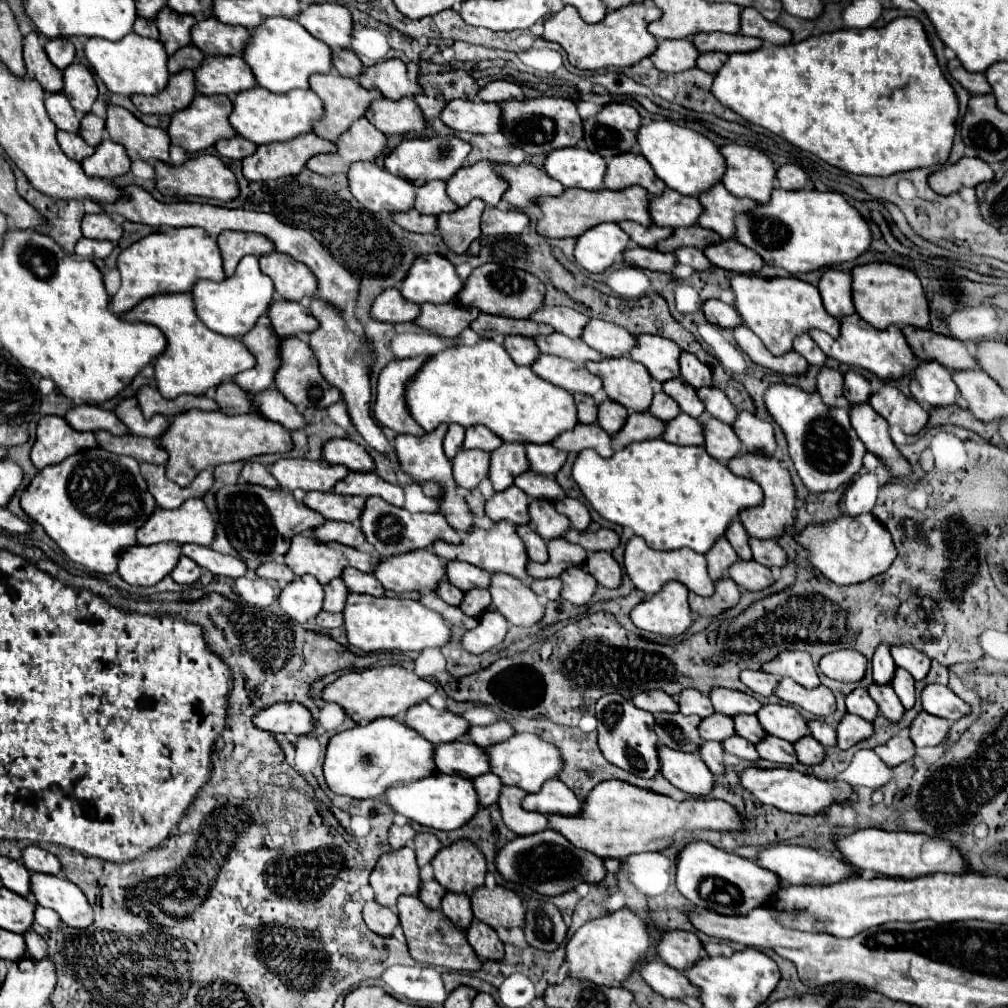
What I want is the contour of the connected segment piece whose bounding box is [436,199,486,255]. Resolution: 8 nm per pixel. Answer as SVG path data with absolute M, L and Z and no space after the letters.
M472 199L466 207L460 207L456 213L442 213L436 217L438 231L450 251L460 255L468 249L474 239L480 237L480 217L484 207L484 201Z

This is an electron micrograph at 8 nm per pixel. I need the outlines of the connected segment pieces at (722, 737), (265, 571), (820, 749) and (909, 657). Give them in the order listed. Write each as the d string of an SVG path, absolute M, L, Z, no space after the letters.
M714 713L708 719L702 719L702 723L700 723L700 737L704 741L718 741L718 743L722 743L722 741L726 741L732 735L736 735L736 731L734 731L732 719L728 719L726 715Z
M276 561L262 563L256 569L256 575L264 577L264 579L274 579L274 581L280 581L280 583L290 583L292 579L296 579L296 575L290 571L288 565L282 565L282 563L276 563Z
M802 739L800 743L794 743L796 747L796 755L798 755L798 761L804 763L804 765L818 765L824 761L826 757L826 749L824 745L816 743L816 739Z
M908 645L892 647L892 659L894 659L896 667L906 669L916 681L920 681L920 679L924 679L928 675L930 659L924 653L916 651L914 647L908 647Z

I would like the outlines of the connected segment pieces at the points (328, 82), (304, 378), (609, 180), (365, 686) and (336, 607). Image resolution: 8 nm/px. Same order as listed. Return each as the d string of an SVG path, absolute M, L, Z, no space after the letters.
M316 73L310 77L310 89L322 99L324 103L324 115L312 123L312 129L316 135L328 139L328 141L336 141L338 135L342 135L356 119L364 117L366 113L366 107L370 107L372 101L376 101L376 97L380 99L380 91L376 89L364 89L360 87L360 83L356 79L350 79L350 77L342 77L338 73Z
M292 337L292 339L282 339L282 365L276 371L274 383L278 387L278 391L294 405L302 405L302 407L316 407L316 409L326 409L332 403L336 403L340 399L340 391L336 391L336 387L332 387L318 369L318 361L314 357L314 351L310 349L308 341L300 339L300 337Z
M622 153L612 159L606 159L604 187L618 191L632 185L640 185L652 195L660 195L660 191L666 189L664 181L656 177L656 173L652 171L652 167L648 167L648 161L642 155Z
M390 665L390 667L370 667L364 671L350 671L340 675L334 683L324 687L320 697L328 703L338 703L348 717L352 717L354 723L366 725L372 719L378 717L398 717L408 707L426 701L428 695L432 695L436 687L430 681L420 679L416 673L400 667L400 665Z
M332 579L328 587L324 587L326 597L324 597L324 611L330 613L342 613L346 607L346 597L348 597L348 587L344 585L342 579Z

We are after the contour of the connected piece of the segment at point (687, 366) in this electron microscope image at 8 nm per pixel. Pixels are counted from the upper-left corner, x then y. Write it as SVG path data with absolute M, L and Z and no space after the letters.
M686 351L680 355L680 377L690 383L694 389L698 387L712 387L712 371L708 365L700 363L694 355Z

